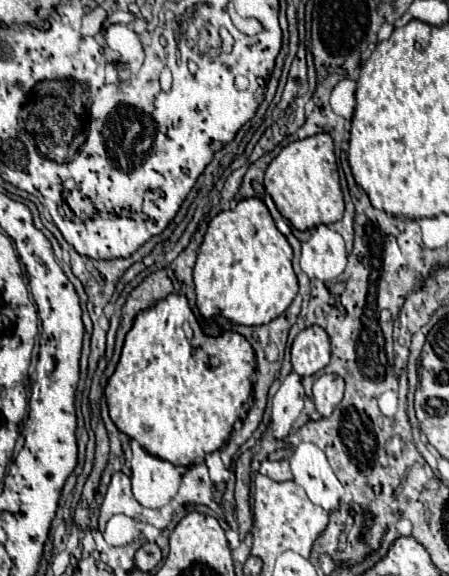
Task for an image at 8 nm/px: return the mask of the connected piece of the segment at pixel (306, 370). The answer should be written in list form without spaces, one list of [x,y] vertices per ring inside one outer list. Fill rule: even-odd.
[[[320,326],[302,330],[292,344],[292,368],[300,376],[312,376],[330,362],[330,338]]]

